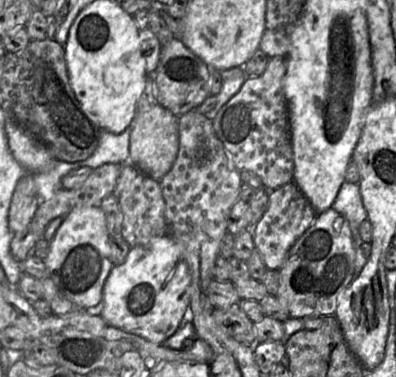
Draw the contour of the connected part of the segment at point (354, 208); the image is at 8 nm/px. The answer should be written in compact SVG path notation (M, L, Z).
M345 181L332 207L335 211L343 215L349 223L356 251L355 275L357 275L367 263L367 259L362 250L362 244L364 242L360 237L359 227L367 219L368 214L362 202L359 183Z

